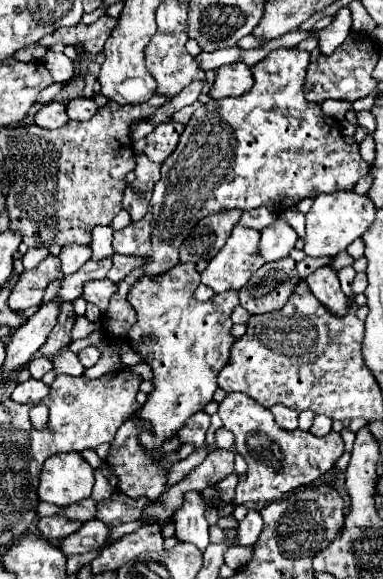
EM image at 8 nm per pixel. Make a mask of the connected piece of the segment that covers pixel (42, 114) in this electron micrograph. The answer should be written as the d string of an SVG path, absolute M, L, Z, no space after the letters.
M48 103L44 105L36 115L34 115L34 123L42 129L56 129L62 127L68 121L68 115L64 111L64 103Z

